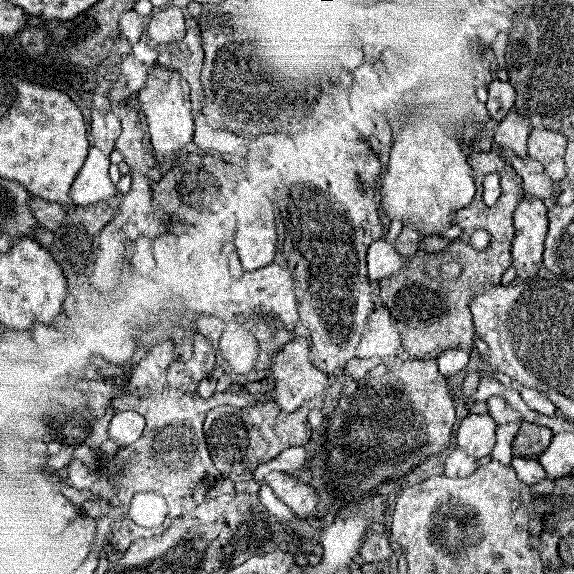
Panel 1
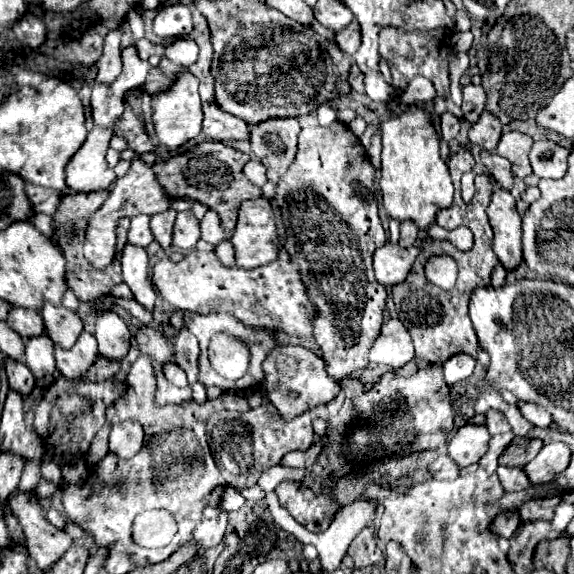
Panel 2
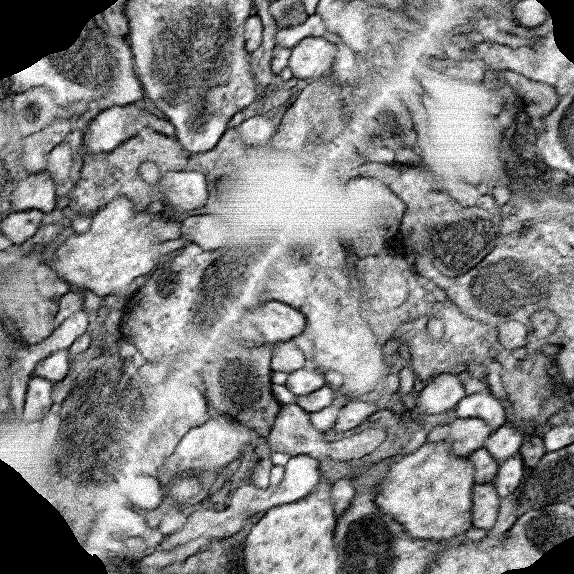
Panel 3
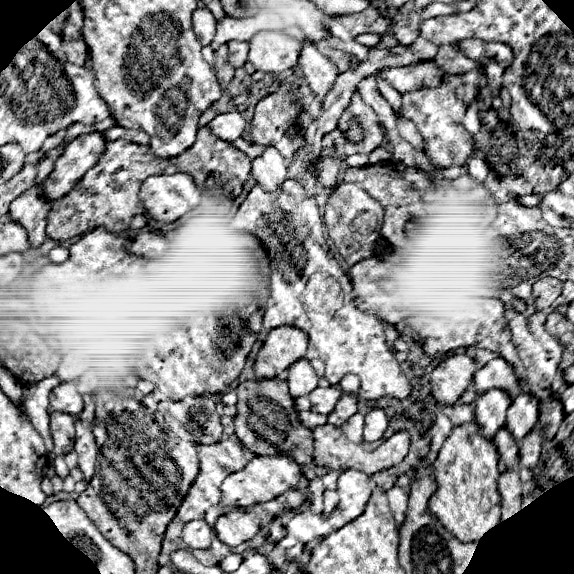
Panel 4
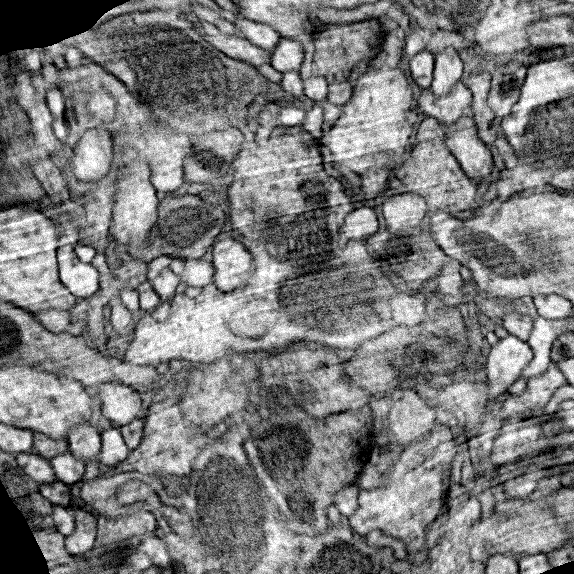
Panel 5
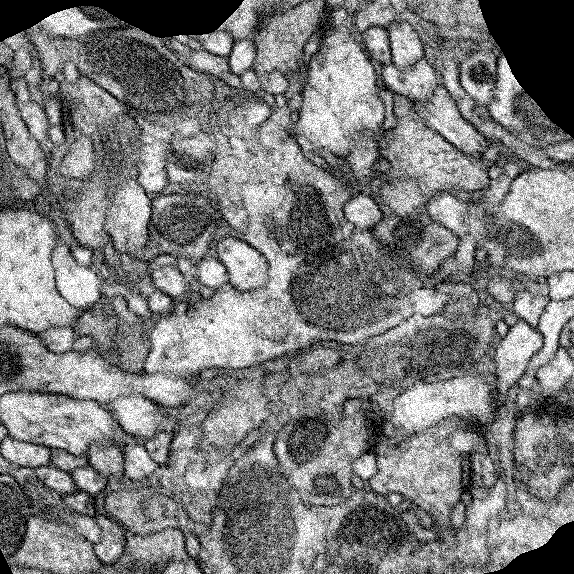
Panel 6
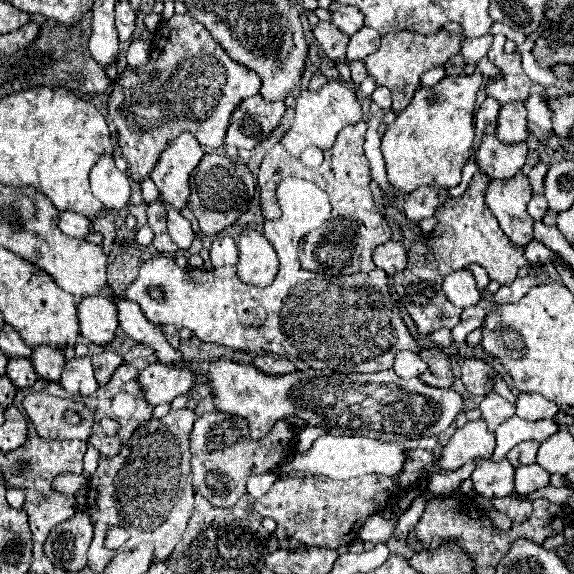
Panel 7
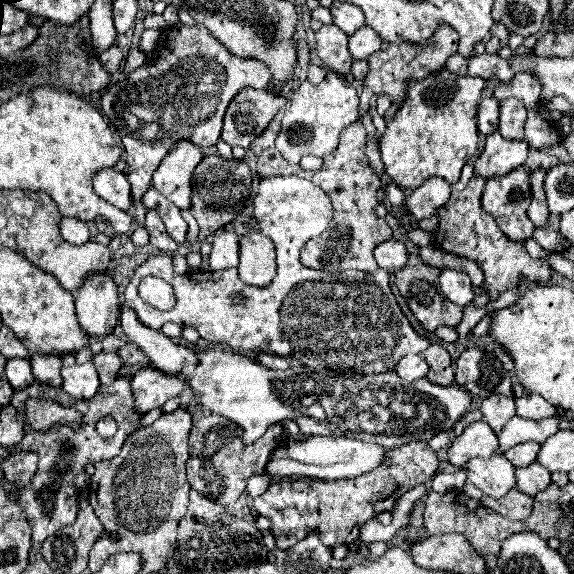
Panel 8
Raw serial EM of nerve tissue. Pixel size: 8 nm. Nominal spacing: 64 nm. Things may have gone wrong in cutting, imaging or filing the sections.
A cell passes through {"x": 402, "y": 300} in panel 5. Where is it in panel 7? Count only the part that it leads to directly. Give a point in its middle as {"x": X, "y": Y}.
{"x": 408, "y": 365}

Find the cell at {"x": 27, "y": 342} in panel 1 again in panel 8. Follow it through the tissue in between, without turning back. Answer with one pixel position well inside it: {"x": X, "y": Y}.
{"x": 8, "y": 345}

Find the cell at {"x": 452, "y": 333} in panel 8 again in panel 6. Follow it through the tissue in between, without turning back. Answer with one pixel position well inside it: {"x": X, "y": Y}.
{"x": 449, "y": 268}

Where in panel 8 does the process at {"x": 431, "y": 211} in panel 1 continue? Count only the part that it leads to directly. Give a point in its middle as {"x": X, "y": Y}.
{"x": 436, "y": 132}

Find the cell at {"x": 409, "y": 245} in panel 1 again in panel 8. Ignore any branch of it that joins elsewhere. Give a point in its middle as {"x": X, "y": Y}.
{"x": 424, "y": 203}

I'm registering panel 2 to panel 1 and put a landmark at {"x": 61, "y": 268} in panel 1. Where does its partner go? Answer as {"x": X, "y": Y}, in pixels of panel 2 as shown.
{"x": 58, "y": 249}

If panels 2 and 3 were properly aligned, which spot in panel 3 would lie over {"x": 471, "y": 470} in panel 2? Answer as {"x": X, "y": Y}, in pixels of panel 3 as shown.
{"x": 327, "y": 32}

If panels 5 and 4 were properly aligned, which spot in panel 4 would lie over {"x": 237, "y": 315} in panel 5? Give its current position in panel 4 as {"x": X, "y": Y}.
{"x": 325, "y": 310}

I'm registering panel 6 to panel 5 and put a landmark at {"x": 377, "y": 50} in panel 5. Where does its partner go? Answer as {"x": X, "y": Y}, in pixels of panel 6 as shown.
{"x": 325, "y": 27}

